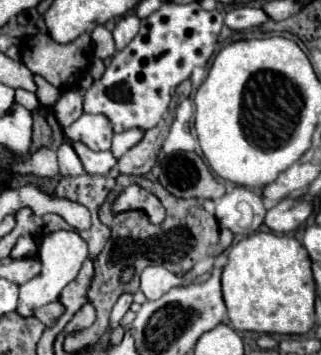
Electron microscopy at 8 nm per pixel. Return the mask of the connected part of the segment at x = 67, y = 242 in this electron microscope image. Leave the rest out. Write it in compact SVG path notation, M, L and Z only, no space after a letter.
M59 230L59 232L53 232L51 236L45 236L39 244L39 260L43 264L41 274L19 286L17 312L21 316L31 316L35 308L57 300L59 292L79 274L79 268L85 258L87 258L87 242L79 234L73 234L73 230Z

